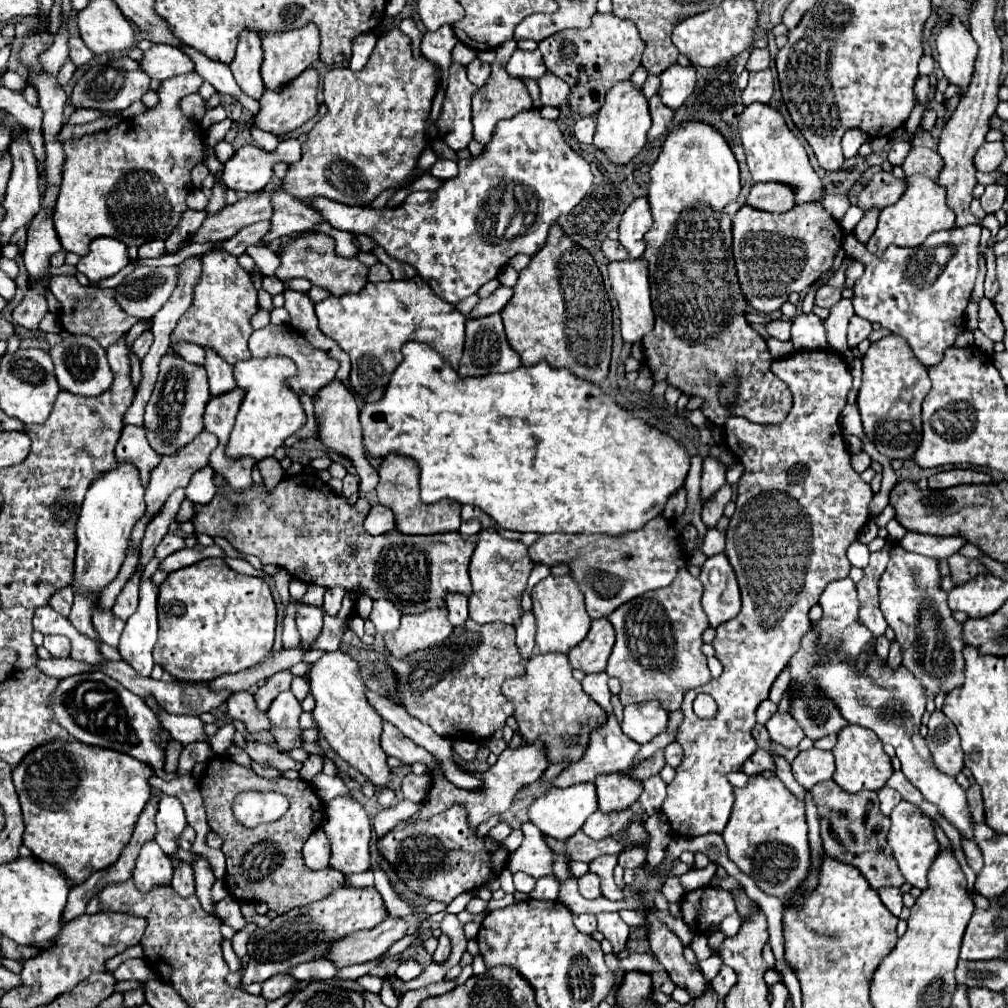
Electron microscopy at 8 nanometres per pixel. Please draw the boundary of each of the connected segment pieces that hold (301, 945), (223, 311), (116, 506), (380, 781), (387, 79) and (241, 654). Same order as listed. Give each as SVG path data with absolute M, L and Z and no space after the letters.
M347 886L335 890L333 894L329 894L319 902L281 914L273 918L267 928L257 928L255 932L251 932L247 942L249 964L245 968L241 984L265 982L275 974L285 974L297 964L321 956L331 940L343 938L345 934L353 934L363 928L373 928L377 926L377 922L383 922L385 918L387 918L387 910L375 888L357 890Z
M203 254L201 266L203 270L201 278L195 284L193 304L177 322L171 334L171 346L167 354L179 356L175 344L191 342L199 344L201 348L211 348L229 364L251 358L247 340L253 332L251 318L259 310L259 306L257 306L257 290L253 288L249 274L239 266L237 258L233 258L231 254Z
M119 464L117 470L103 474L93 486L87 490L79 520L77 520L77 556L75 556L75 570L73 570L73 582L71 588L77 594L93 596L93 626L99 634L99 640L117 646L119 636L125 628L125 622L119 620L111 610L99 610L99 598L101 590L115 580L115 576L121 570L121 564L125 560L125 552L131 540L133 526L141 516L145 514L145 498L143 498L143 486L137 478L137 470L133 466Z
M335 650L335 652L327 652L321 660L317 660L311 668L311 694L315 696L315 710L313 716L319 724L319 734L325 736L325 740L331 744L331 748L345 760L349 762L353 768L357 768L363 776L367 776L367 780L371 780L375 786L387 786L391 782L391 770L387 766L387 754L383 752L383 748L379 746L379 736L381 736L381 716L369 706L369 702L365 702L365 684L363 678L359 674L359 666L353 658L349 658L347 654Z
M397 28L387 30L361 72L339 66L325 74L327 114L309 132L303 158L289 166L281 188L299 200L325 196L349 206L369 206L381 192L407 184L425 148L423 130L439 82L437 68L413 56L411 38Z
M205 558L189 568L175 570L161 584L159 640L153 650L155 664L181 682L211 682L221 674L235 674L265 660L273 648L277 608L263 578L243 576L231 570L223 558Z

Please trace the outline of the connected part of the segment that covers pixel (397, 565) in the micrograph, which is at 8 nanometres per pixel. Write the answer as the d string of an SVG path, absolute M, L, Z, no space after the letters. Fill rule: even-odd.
M297 474L283 478L277 488L267 494L261 484L255 484L249 490L235 492L231 490L221 476L215 476L215 484L225 490L225 494L217 494L209 504L197 504L197 514L193 518L193 526L197 532L209 534L211 538L221 536L231 542L233 548L245 554L257 556L263 564L275 564L287 570L293 578L317 584L323 588L345 588L347 592L359 588L363 594L377 598L389 598L403 614L419 614L435 606L445 606L445 594L459 592L471 596L471 580L469 580L469 560L475 550L477 538L463 540L459 532L445 532L435 536L407 536L399 530L383 536L371 536L363 528L363 520L367 518L371 504L365 498L357 498L355 504L349 504L343 496L337 496L325 482L321 482L313 474ZM357 542L357 554L349 554L349 544Z

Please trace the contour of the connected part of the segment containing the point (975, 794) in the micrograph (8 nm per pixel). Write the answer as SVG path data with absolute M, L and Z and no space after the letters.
M971 784L967 788L967 804L969 804L969 810L971 810L971 818L975 822L983 822L985 816L983 816L983 798L981 798L981 790L977 784Z

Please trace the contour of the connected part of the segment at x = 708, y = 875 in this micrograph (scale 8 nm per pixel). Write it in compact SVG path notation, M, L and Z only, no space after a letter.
M709 864L703 870L689 870L687 874L681 876L681 884L685 888L685 892L697 890L697 888L705 888L713 878L713 864Z

